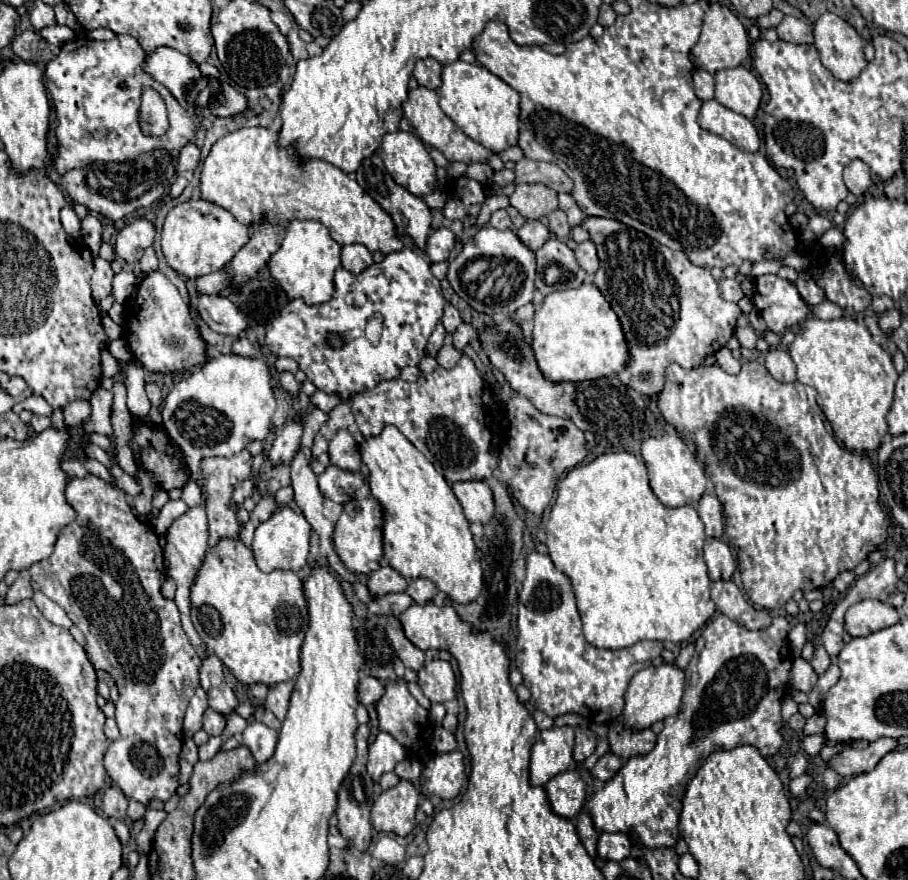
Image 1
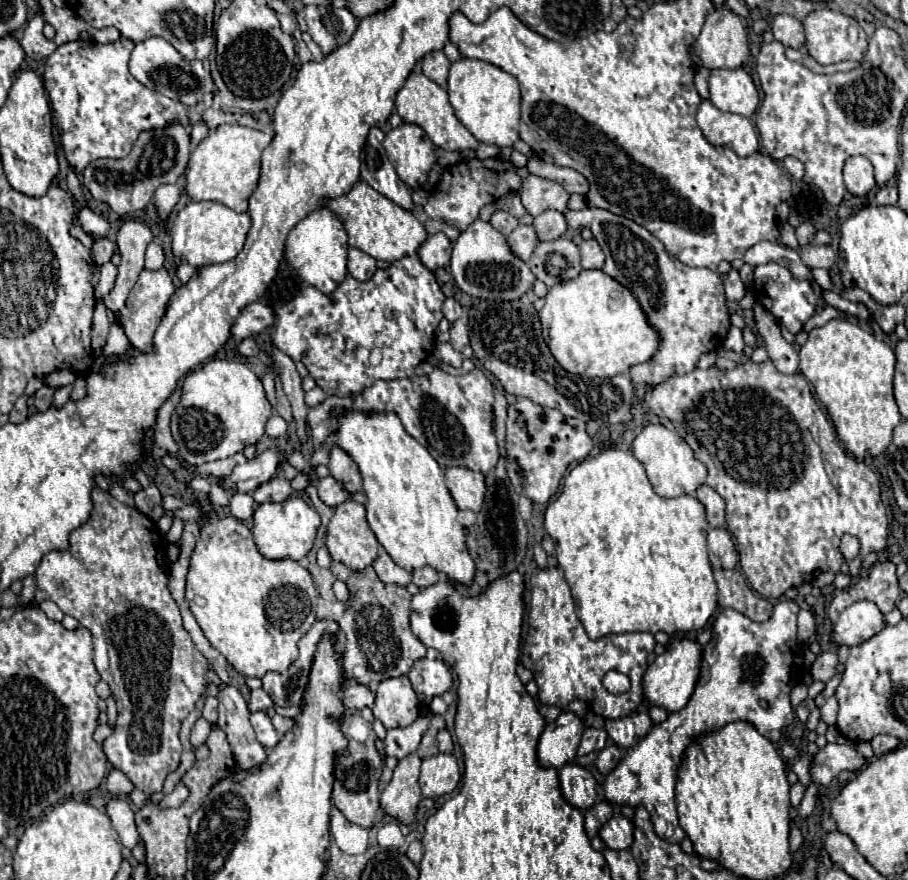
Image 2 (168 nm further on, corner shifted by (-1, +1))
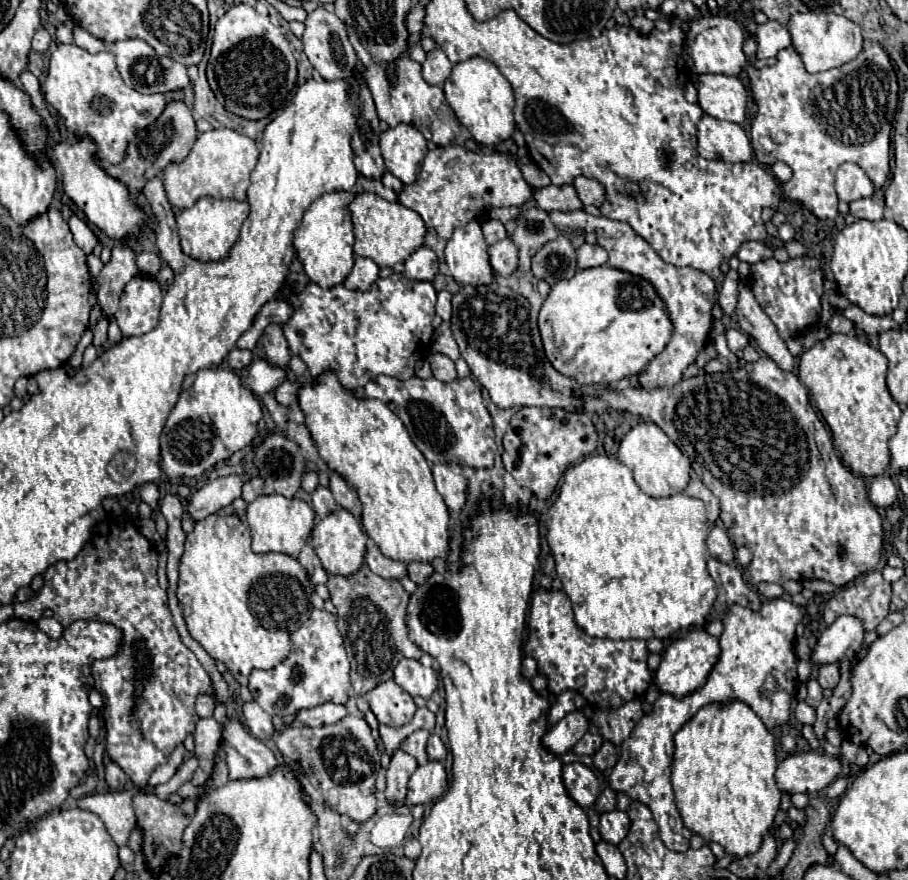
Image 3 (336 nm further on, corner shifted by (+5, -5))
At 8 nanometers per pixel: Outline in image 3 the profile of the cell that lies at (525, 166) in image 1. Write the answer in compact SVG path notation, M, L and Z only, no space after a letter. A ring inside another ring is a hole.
M575 178L573 186L577 188L577 194L581 198L581 202L587 206L587 204L593 204L593 206L601 206L605 202L605 188L601 182L593 180L593 178Z

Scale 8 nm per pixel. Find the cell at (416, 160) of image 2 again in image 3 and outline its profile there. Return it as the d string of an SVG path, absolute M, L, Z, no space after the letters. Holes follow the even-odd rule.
M399 124L381 134L381 156L385 168L403 184L413 184L427 154L427 140L409 124Z

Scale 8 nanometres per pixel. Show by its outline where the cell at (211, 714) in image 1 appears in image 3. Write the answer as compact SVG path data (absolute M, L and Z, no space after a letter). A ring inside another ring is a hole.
M199 694L197 704L195 704L197 714L201 718L209 718L209 716L213 716L213 708L215 708L215 698L209 696L209 694Z

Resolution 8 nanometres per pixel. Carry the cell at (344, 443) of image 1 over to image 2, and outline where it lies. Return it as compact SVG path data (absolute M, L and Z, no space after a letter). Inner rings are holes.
M333 446L331 448L331 460L327 464L331 476L339 482L343 482L343 486L353 494L353 492L359 492L361 490L361 474L359 474L359 468L357 464L353 462L353 458L341 450L339 446Z

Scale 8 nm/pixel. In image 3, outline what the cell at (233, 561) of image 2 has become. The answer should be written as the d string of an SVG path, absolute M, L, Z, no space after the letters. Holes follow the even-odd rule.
M211 514L203 522L197 522L193 532L187 534L185 552L179 562L179 606L183 610L189 634L207 650L213 660L223 662L233 674L249 676L253 668L269 670L287 658L291 634L311 614L311 592L309 576L297 558L279 552L255 554L251 550L249 528L239 520L239 516Z

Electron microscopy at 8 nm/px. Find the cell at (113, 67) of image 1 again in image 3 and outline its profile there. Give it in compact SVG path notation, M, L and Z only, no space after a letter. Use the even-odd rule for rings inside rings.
M57 44L51 54L47 78L43 84L45 100L59 112L63 126L73 136L89 134L97 144L99 160L119 164L127 158L127 146L137 130L149 126L165 108L163 94L139 94L121 80L115 56L109 52L89 54L75 44Z

